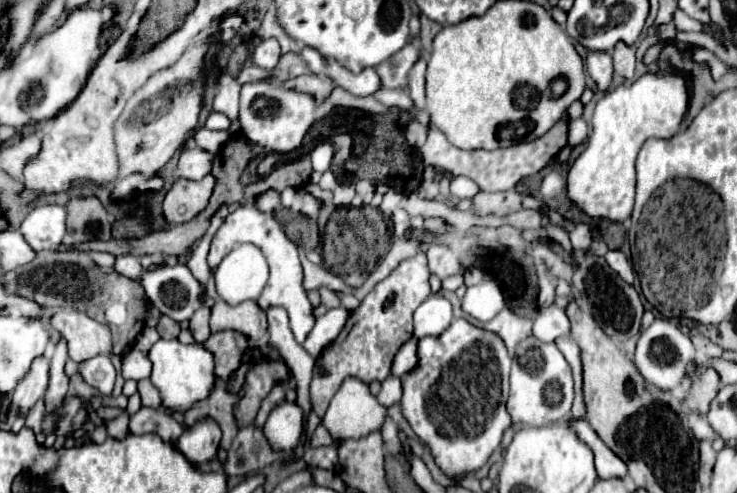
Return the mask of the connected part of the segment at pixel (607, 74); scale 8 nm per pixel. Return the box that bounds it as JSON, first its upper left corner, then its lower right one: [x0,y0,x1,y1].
[585,51,615,91]

